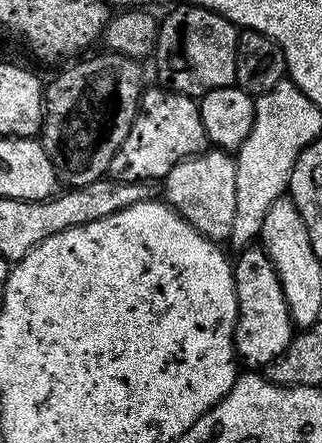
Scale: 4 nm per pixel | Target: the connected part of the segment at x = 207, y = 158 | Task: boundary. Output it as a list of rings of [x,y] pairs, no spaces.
[[[207,148],[201,154],[185,158],[180,164],[176,164],[166,173],[164,179],[164,198],[180,217],[188,220],[196,232],[200,232],[213,242],[222,244],[229,239],[232,232],[232,224],[236,220],[236,164],[235,155],[223,149]]]

